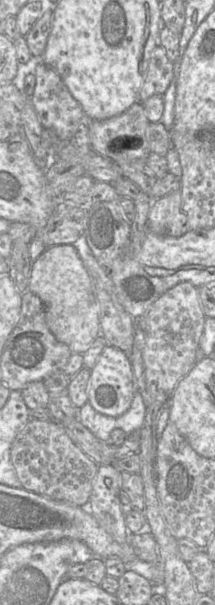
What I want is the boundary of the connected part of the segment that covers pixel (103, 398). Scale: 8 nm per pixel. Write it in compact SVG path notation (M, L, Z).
M107 345L91 369L88 402L99 413L119 417L130 407L135 394L135 378L128 355Z

